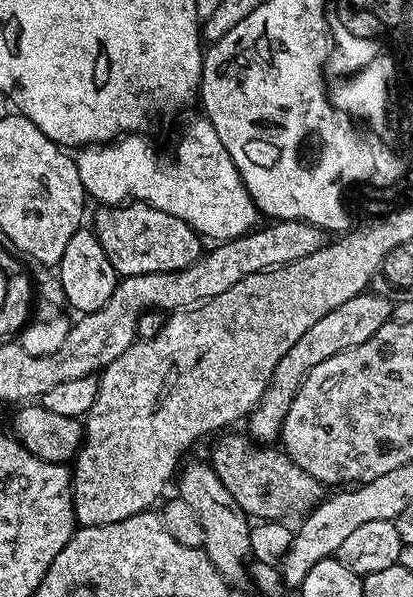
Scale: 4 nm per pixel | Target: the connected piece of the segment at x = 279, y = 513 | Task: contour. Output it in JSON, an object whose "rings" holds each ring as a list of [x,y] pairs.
{"rings":[[[245,432],[230,433],[222,437],[208,454],[220,483],[232,491],[232,499],[251,519],[286,519],[297,509],[308,511],[324,497],[324,486],[308,471],[304,471],[281,448],[266,443],[255,443]]]}

